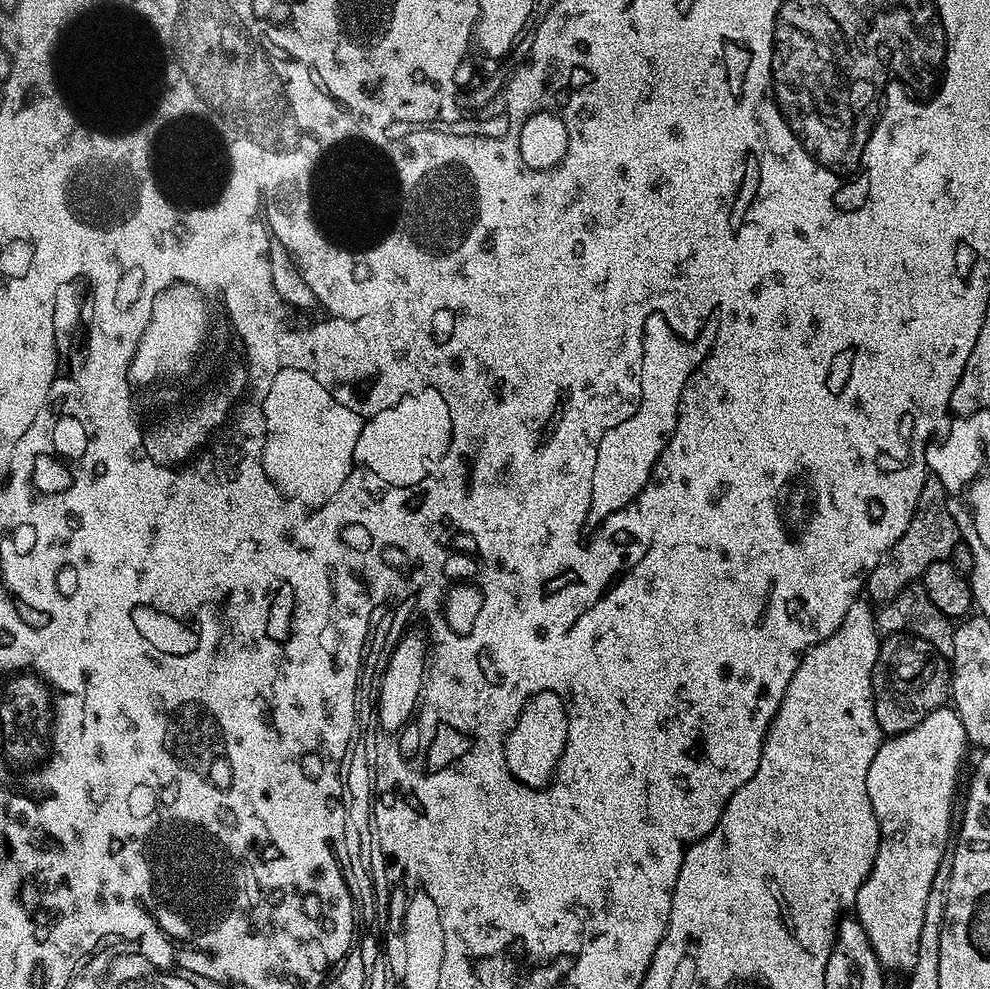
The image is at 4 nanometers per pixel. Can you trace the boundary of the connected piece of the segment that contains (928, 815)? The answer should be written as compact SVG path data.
M955 707L935 708L907 732L881 743L866 774L866 794L880 824L880 845L866 882L858 890L855 919L866 930L868 941L885 969L896 968L908 956L908 944L920 936L928 895L940 868L943 844L948 840L944 795L956 759L966 749L964 727Z

